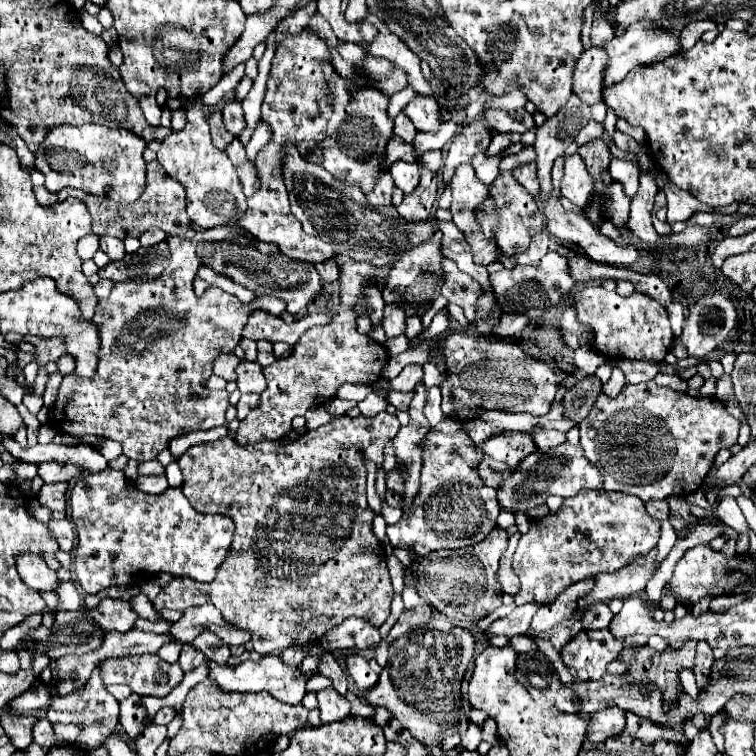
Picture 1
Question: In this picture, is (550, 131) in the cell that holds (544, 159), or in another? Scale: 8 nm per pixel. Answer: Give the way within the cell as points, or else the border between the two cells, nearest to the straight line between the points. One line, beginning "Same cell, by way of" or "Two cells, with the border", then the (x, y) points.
Same cell, by way of (542, 156)

